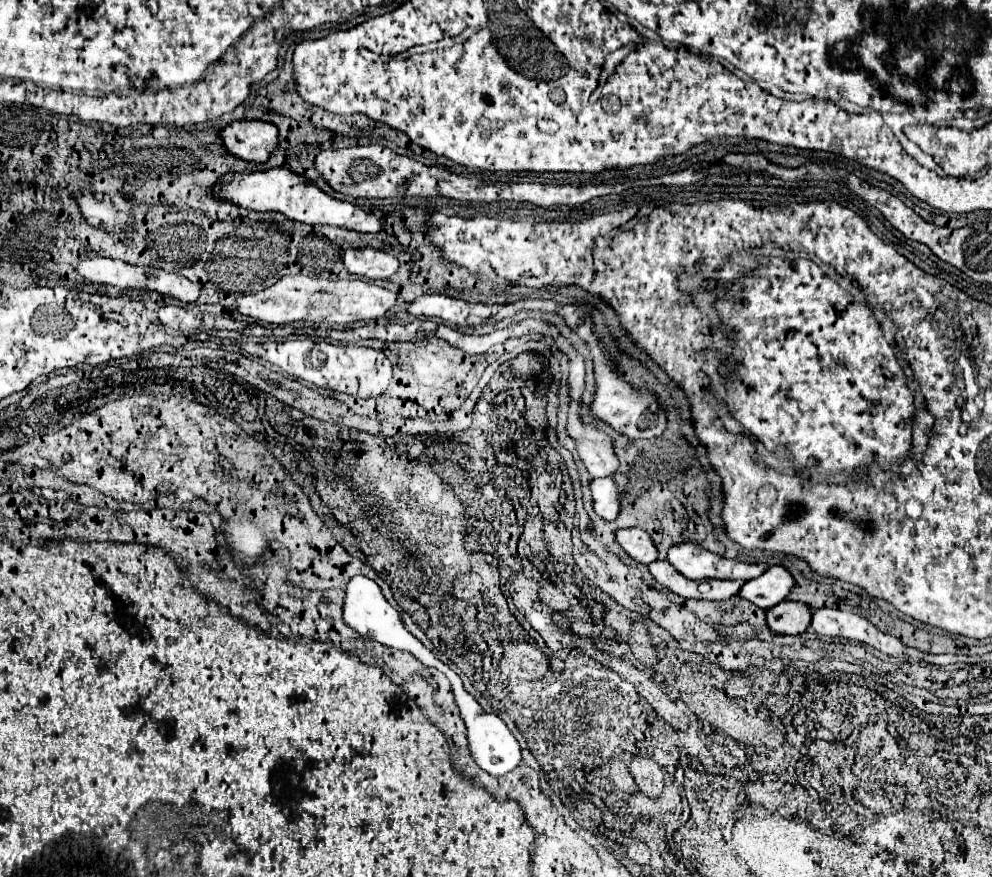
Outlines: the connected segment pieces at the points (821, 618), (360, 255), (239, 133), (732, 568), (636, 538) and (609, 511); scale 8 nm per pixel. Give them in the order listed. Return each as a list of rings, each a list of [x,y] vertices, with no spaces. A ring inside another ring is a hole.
[[[821,608],[811,614],[811,624],[809,630],[819,636],[837,636],[837,638],[847,638],[851,642],[859,642],[865,646],[871,646],[875,650],[881,650],[889,656],[909,656],[915,660],[925,660],[929,664],[945,666],[943,656],[933,656],[919,652],[915,648],[903,646],[895,636],[879,632],[867,618],[853,614],[853,612],[843,612],[843,610],[831,610],[831,608]]]
[[[367,246],[349,248],[343,254],[343,264],[345,264],[349,274],[365,276],[365,278],[371,278],[371,280],[375,280],[375,278],[387,280],[399,268],[397,258],[393,258],[387,252],[367,248]]]
[[[239,120],[219,130],[223,148],[247,162],[267,162],[277,146],[277,128],[269,122]]]
[[[691,542],[675,544],[667,552],[667,562],[689,580],[719,578],[719,580],[745,580],[747,582],[761,576],[767,570],[765,564],[745,564],[739,560],[727,560]]]
[[[627,528],[627,530],[617,530],[615,532],[615,542],[637,562],[641,564],[651,564],[657,560],[657,548],[651,542],[649,534],[637,528]]]
[[[611,476],[597,478],[589,482],[591,496],[593,496],[593,510],[603,520],[615,520],[619,514],[619,494]]]

